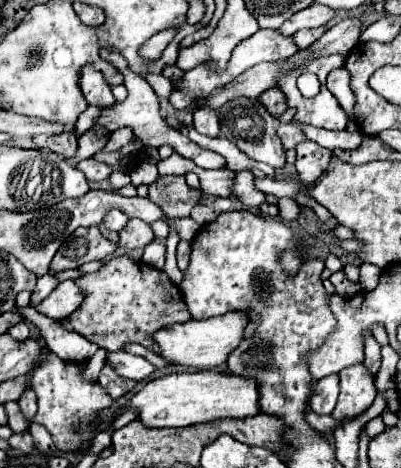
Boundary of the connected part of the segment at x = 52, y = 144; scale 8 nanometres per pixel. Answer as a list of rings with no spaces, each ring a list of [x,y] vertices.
[[[39,134],[35,136],[35,144],[41,150],[51,150],[61,154],[63,158],[73,158],[77,154],[77,138],[67,138],[67,134],[61,134],[61,136]]]

